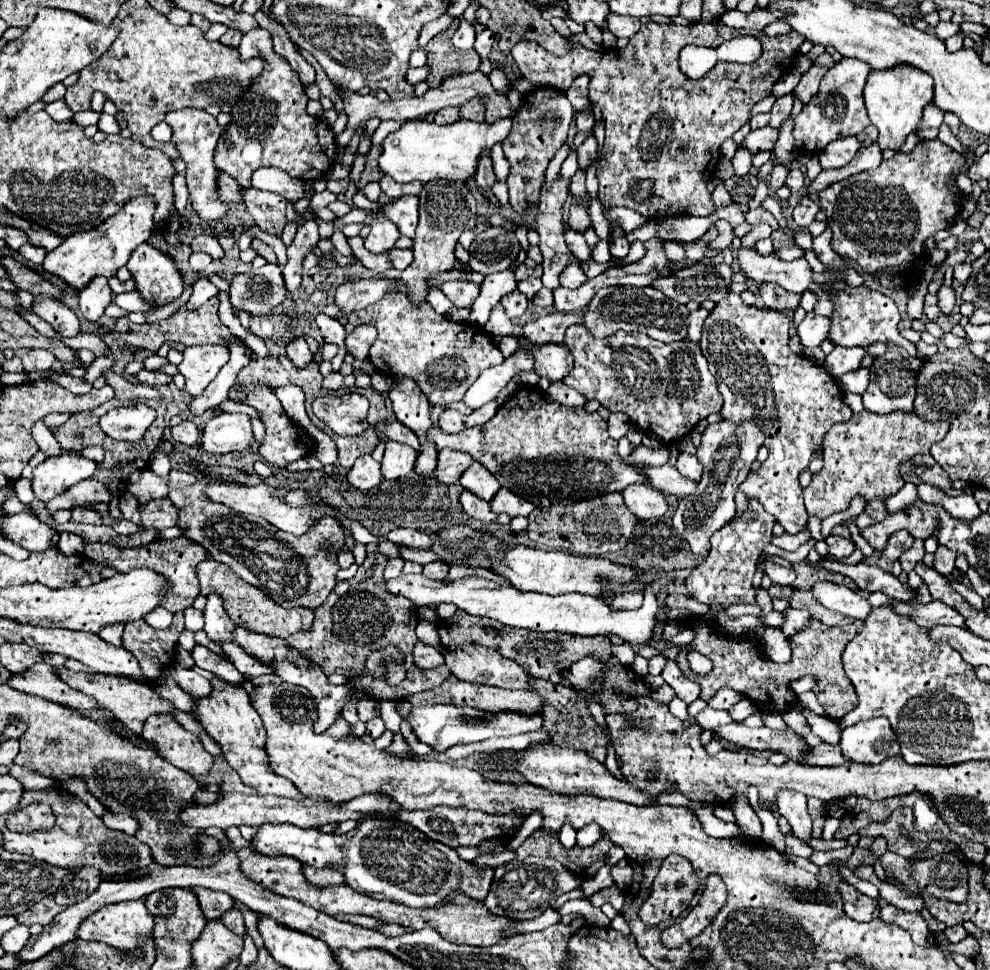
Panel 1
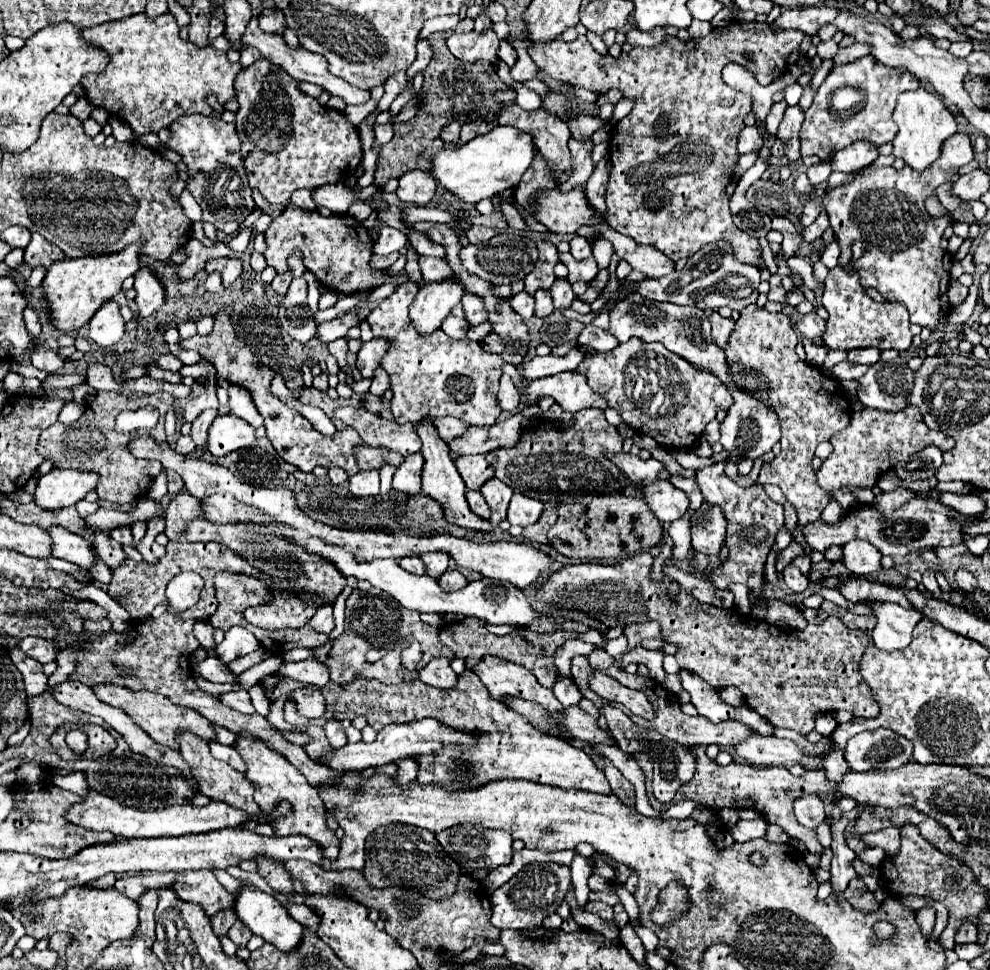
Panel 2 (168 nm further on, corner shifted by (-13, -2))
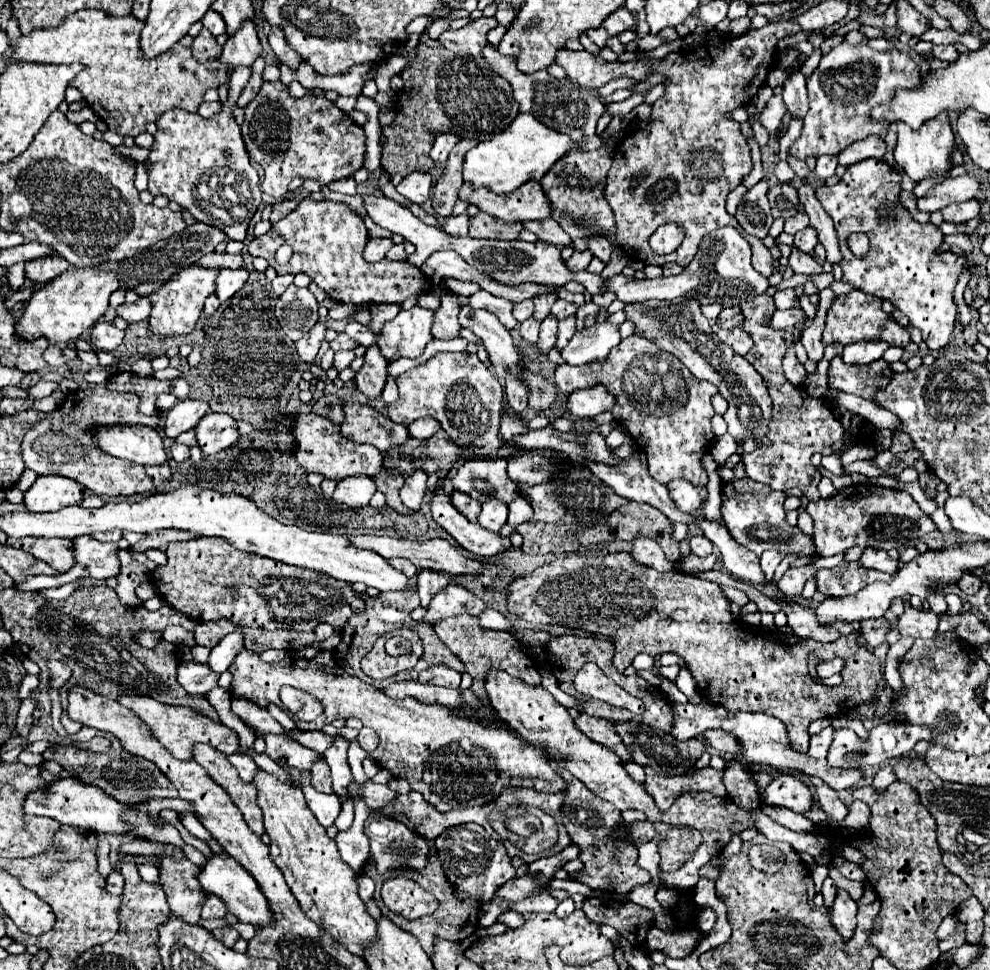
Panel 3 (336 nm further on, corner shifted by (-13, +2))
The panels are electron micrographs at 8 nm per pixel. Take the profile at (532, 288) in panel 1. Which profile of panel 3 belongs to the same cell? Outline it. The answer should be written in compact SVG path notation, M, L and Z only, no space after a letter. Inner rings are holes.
M535 317L523 321L523 323L521 323L521 329L519 329L521 337L523 337L525 341L529 341L529 343L535 343L537 337L539 337L539 325L541 325L541 321L537 321Z

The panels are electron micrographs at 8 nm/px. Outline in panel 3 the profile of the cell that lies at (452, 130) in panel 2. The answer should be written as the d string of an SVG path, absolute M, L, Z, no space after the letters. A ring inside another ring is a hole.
M435 133L435 141L433 141L433 149L431 149L431 159L437 165L443 165L447 161L449 151L453 149L453 145L459 141L459 137L455 133Z

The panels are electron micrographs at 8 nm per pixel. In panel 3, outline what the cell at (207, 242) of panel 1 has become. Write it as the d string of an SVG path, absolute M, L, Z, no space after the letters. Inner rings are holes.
M223 267L219 269L219 277L215 281L217 285L217 297L221 303L225 303L227 299L231 299L247 281L247 269L239 267L239 269L229 269Z

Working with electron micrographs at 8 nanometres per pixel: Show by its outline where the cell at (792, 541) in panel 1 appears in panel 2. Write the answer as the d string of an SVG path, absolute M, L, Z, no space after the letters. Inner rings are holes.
M791 543L789 547L785 547L785 549L781 549L777 555L775 555L775 569L777 569L777 573L781 573L797 555L801 555L803 553L803 547L799 545L799 543Z

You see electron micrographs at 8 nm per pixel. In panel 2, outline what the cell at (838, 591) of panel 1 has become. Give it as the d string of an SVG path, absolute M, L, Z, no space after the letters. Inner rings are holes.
M871 603L875 611L877 627L871 631L873 643L881 651L899 651L911 643L915 625L923 619L917 609L903 609L895 603Z

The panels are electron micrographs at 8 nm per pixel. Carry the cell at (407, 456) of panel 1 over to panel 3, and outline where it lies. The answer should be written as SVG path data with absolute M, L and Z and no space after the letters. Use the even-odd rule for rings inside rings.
M417 469L415 473L411 473L411 477L405 477L405 485L399 493L401 493L403 505L409 507L411 511L417 511L425 491L427 491L427 475L421 469Z

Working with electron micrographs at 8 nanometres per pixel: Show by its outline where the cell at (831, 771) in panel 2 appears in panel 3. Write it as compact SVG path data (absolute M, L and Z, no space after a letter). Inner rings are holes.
M837 891L833 901L833 913L831 923L837 927L837 931L843 935L843 939L849 939L855 931L855 915L857 915L857 903L849 897L849 893Z

